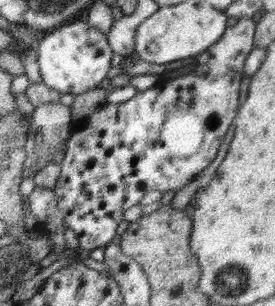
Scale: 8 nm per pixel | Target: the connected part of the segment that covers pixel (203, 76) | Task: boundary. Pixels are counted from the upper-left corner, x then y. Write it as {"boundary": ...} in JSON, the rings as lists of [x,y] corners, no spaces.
{"boundary":[[[239,19],[237,24],[226,28],[223,36],[220,36],[215,44],[212,44],[206,51],[200,52],[197,55],[197,61],[193,62],[198,63],[197,71],[183,74],[183,76],[179,76],[173,80],[167,80],[166,83],[158,82],[155,86],[145,91],[137,91],[137,94],[127,102],[122,102],[121,104],[107,103],[103,108],[99,109],[99,112],[94,112],[87,118],[87,123],[83,129],[70,134],[70,138],[66,140],[65,144],[65,157],[60,163],[61,172],[59,173],[57,182],[53,186],[53,190],[57,198],[57,209],[64,215],[66,228],[72,230],[77,237],[77,242],[79,242],[78,252],[87,254],[95,248],[103,248],[103,246],[106,247],[109,243],[114,242],[117,227],[124,220],[125,213],[129,208],[141,202],[145,195],[155,191],[160,191],[161,193],[169,191],[177,192],[186,184],[189,184],[199,172],[211,164],[218,153],[219,146],[221,146],[229,127],[233,126],[233,118],[236,118],[236,113],[238,112],[240,80],[243,76],[245,59],[255,48],[255,29],[256,22],[253,19]]]}

